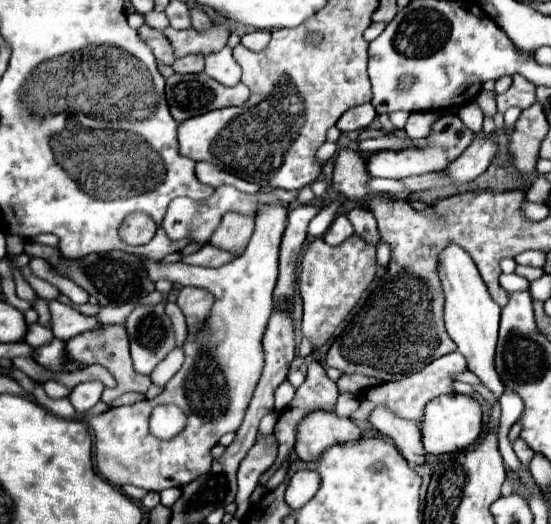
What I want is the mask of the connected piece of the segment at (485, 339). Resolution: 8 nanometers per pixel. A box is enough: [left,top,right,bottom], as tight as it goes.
[438,244,504,398]

